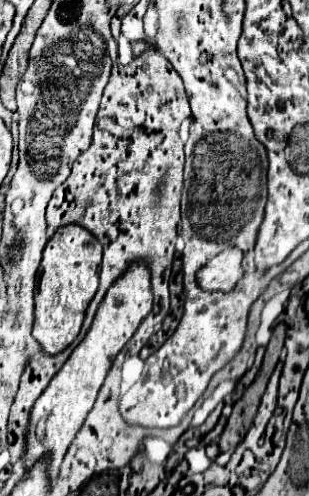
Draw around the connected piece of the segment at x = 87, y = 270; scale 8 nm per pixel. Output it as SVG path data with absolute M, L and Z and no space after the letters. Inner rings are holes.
M71 224L59 228L47 242L41 260L41 276L35 288L35 326L33 338L41 344L43 352L59 354L79 334L85 310L99 286L101 244L83 226Z

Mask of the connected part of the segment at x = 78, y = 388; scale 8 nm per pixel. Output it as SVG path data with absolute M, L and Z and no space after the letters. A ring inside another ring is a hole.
M133 262L127 266L123 278L117 278L115 284L111 284L103 302L97 308L97 314L93 318L93 324L91 324L87 336L71 352L69 360L53 376L47 390L35 402L33 412L31 412L29 434L27 434L27 470L41 456L51 454L49 474L51 474L51 478L57 478L59 464L61 464L69 444L73 442L77 430L81 428L85 416L93 408L99 388L101 388L115 356L131 340L131 336L139 328L139 322L143 322L143 318L151 312L151 306L153 306L151 272L145 262ZM39 424L43 424L41 432L39 432Z

